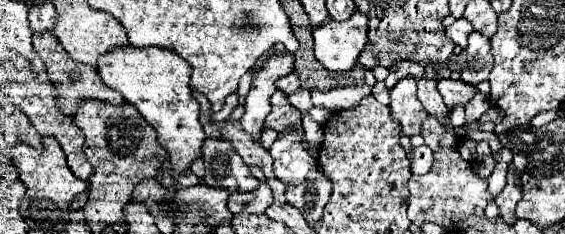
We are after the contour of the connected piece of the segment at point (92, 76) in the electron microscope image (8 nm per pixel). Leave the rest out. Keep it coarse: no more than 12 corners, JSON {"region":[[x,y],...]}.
{"region":[[50,31],[32,45],[46,63],[62,113],[72,117],[84,97],[122,105],[94,69],[76,63]]}

